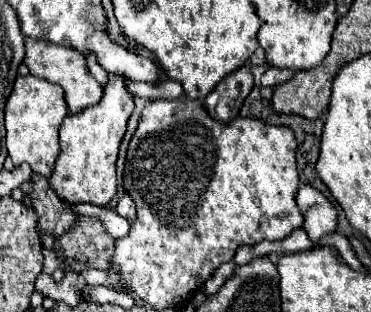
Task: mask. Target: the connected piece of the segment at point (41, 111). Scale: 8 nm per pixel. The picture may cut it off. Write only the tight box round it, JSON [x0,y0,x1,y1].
[6,76,68,180]

